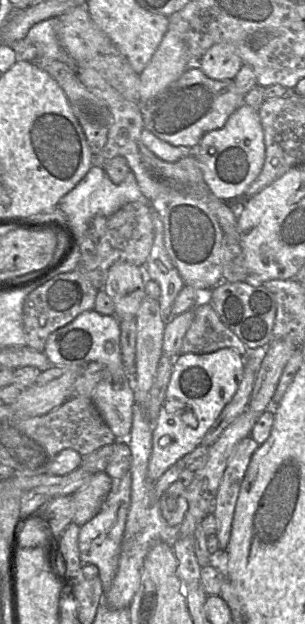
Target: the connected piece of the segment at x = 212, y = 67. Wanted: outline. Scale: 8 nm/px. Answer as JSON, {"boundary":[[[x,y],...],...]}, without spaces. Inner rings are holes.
{"boundary":[[[229,43],[214,44],[197,63],[203,73],[214,80],[234,79],[243,64],[236,48]]]}

